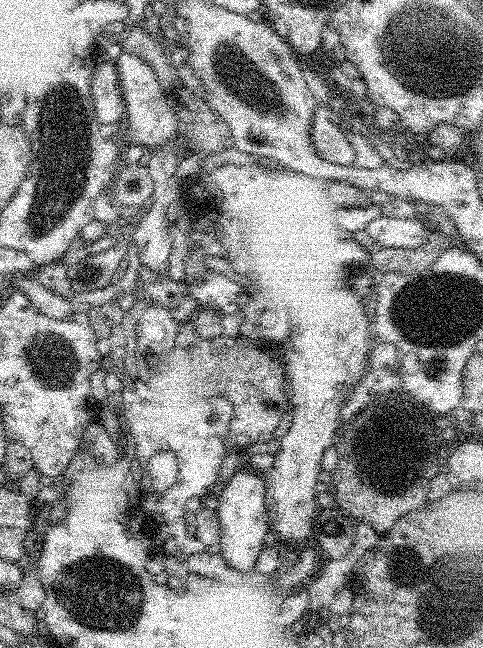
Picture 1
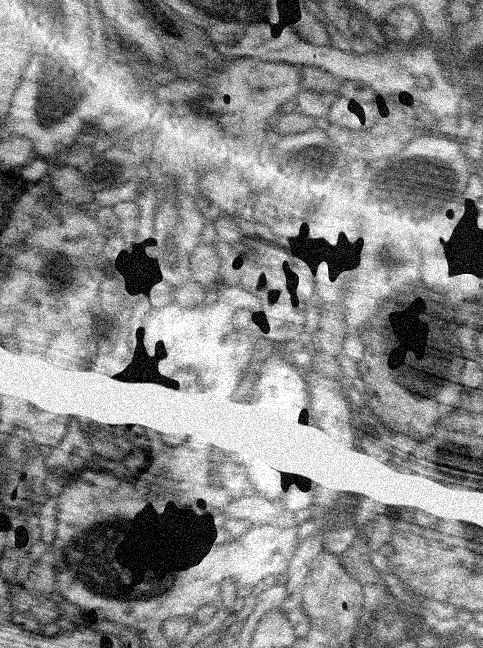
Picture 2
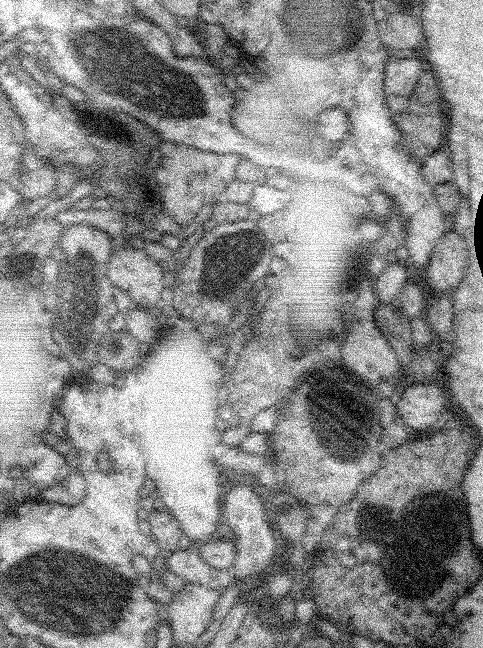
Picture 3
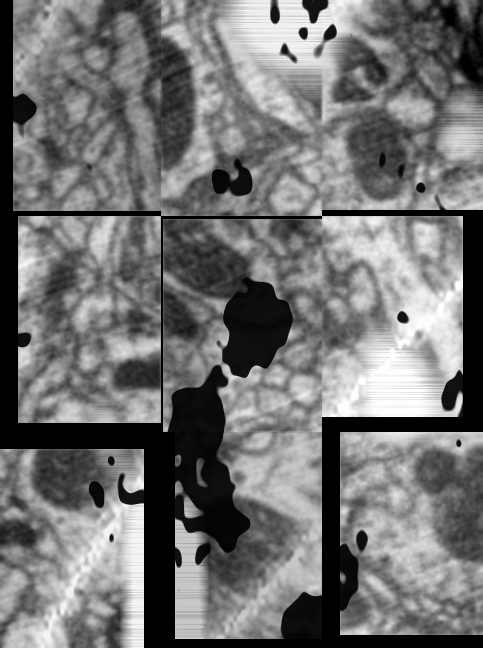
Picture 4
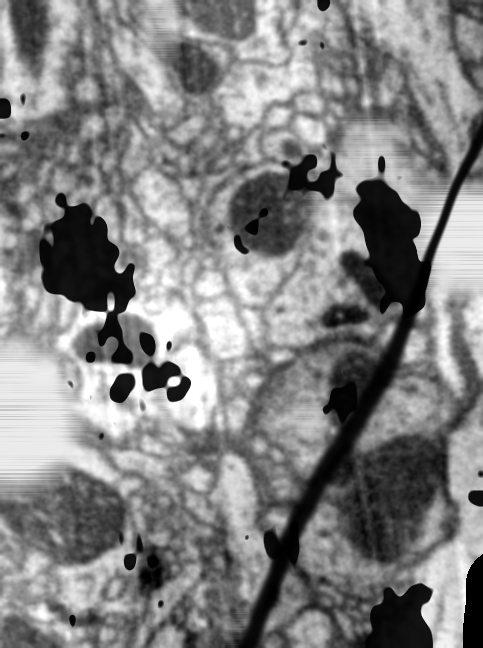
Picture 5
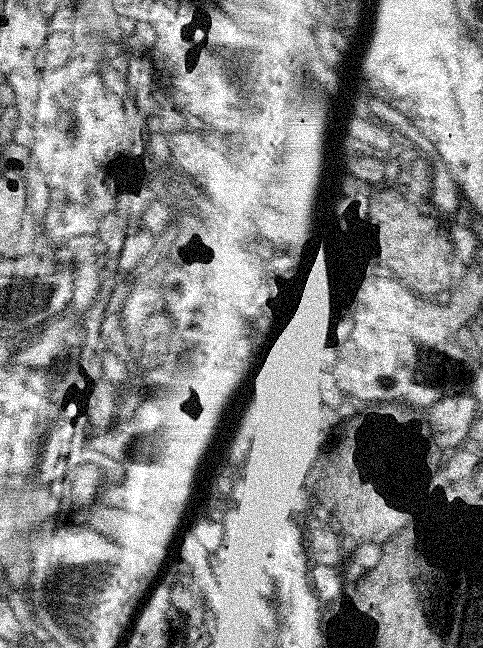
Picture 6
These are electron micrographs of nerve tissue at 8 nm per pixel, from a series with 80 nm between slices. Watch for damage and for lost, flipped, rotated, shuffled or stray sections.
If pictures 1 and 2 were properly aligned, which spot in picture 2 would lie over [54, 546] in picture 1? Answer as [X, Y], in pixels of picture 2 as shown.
[61, 520]

